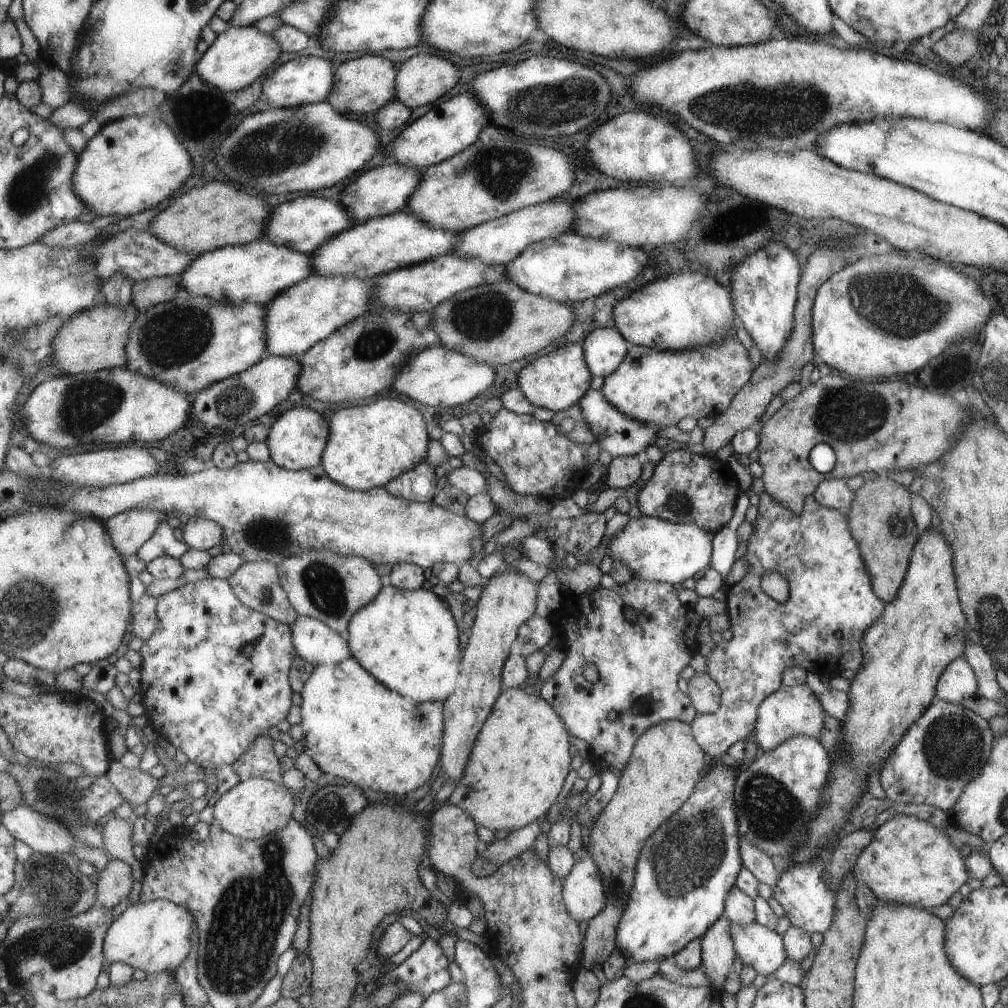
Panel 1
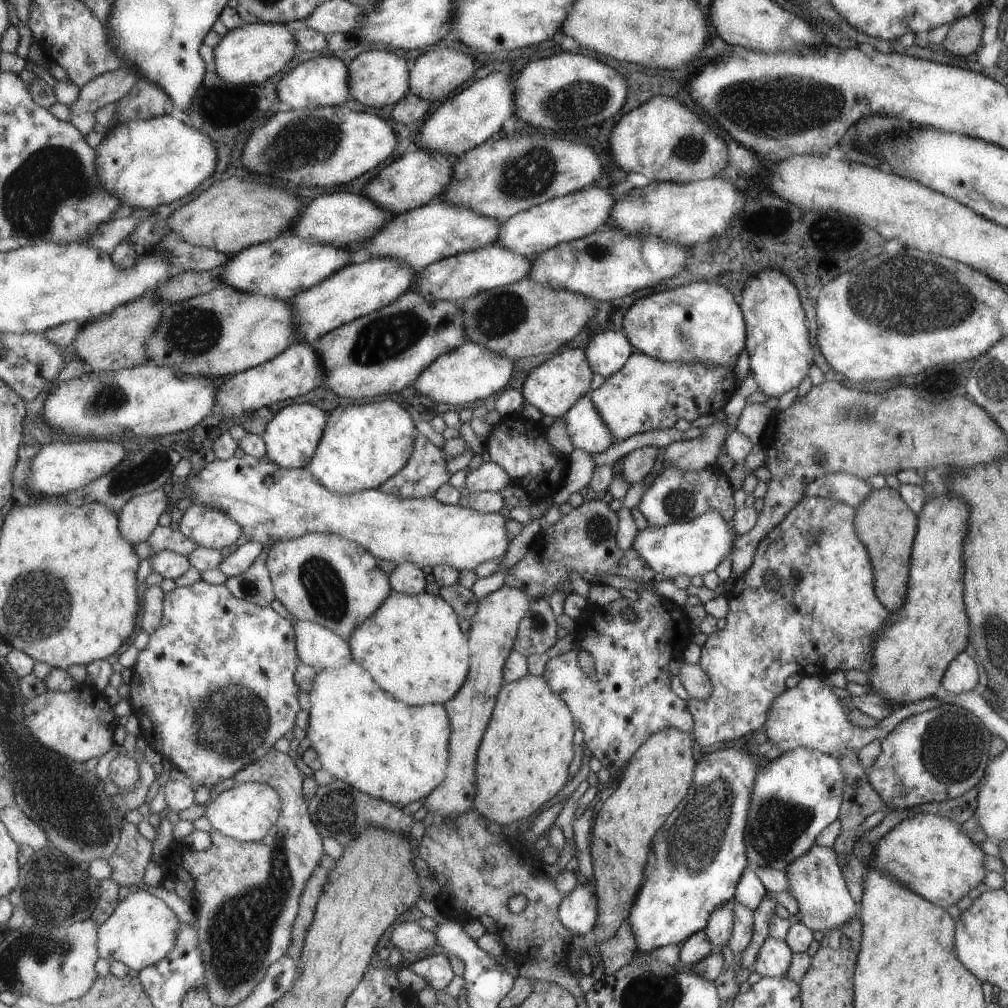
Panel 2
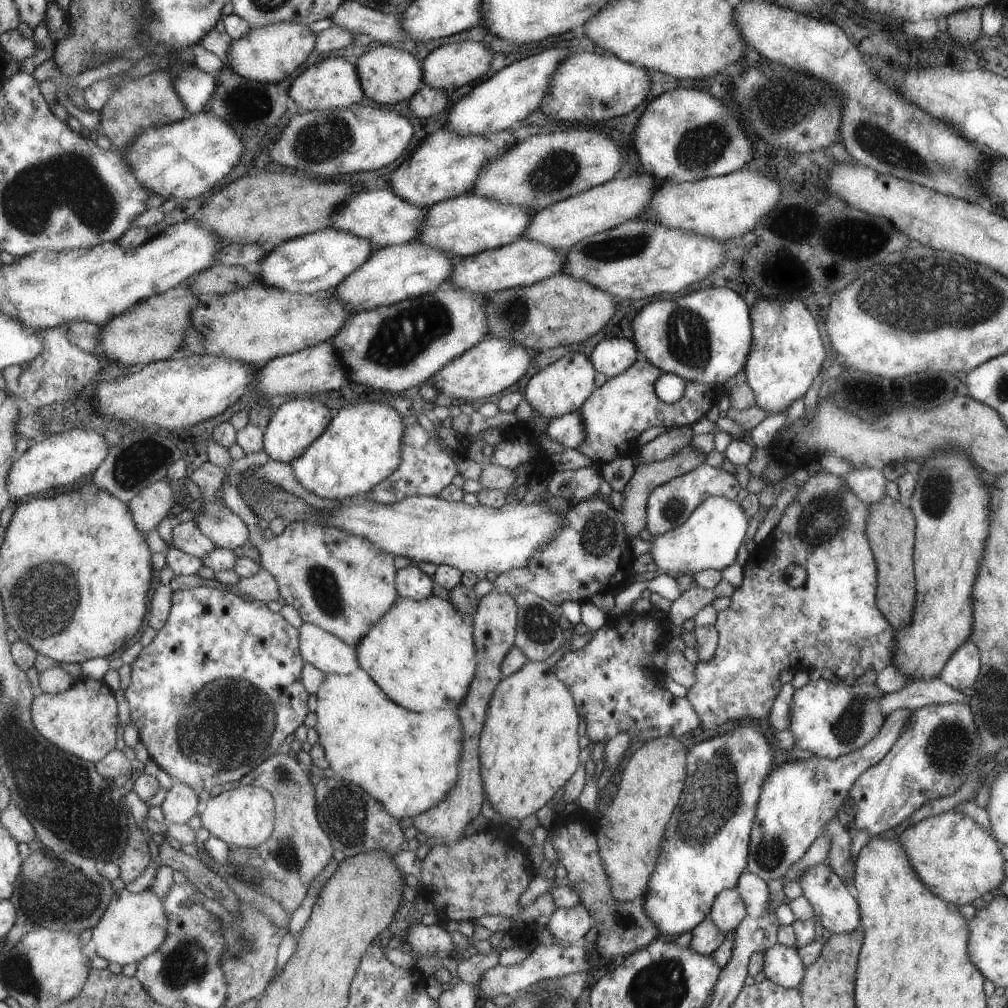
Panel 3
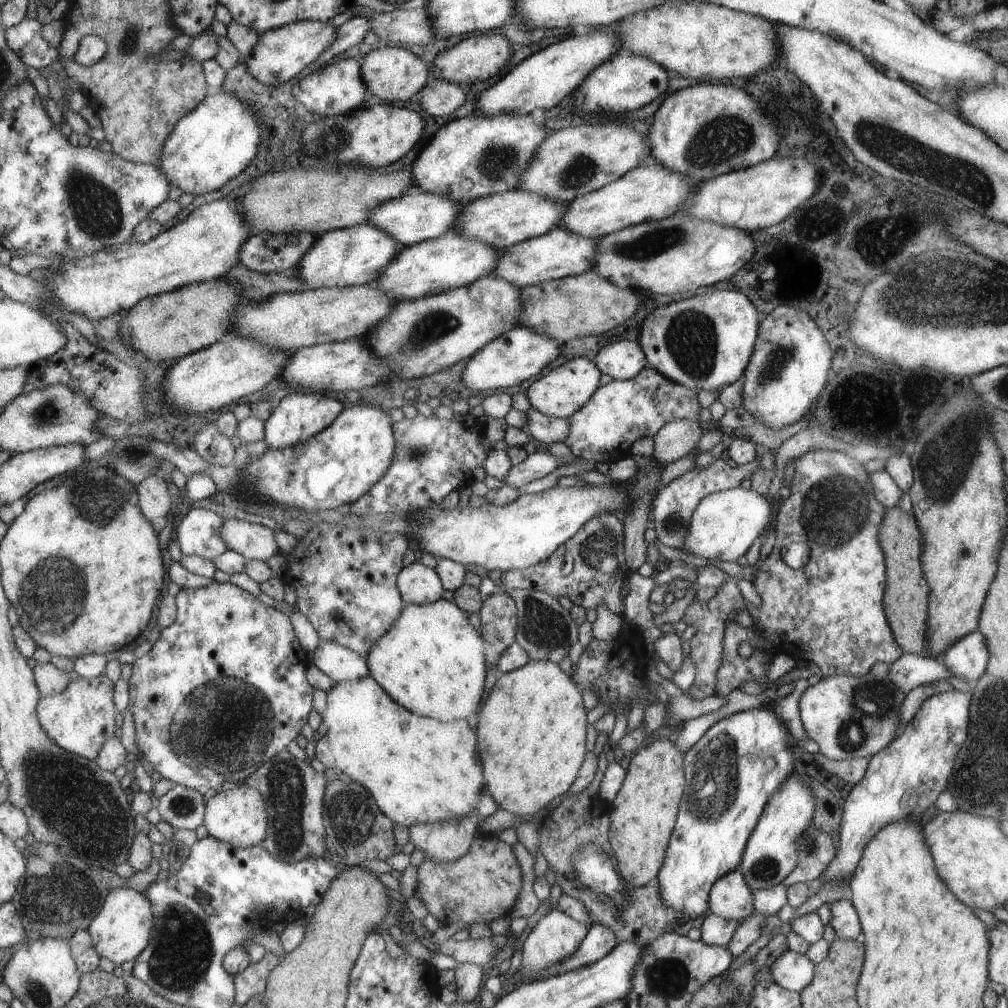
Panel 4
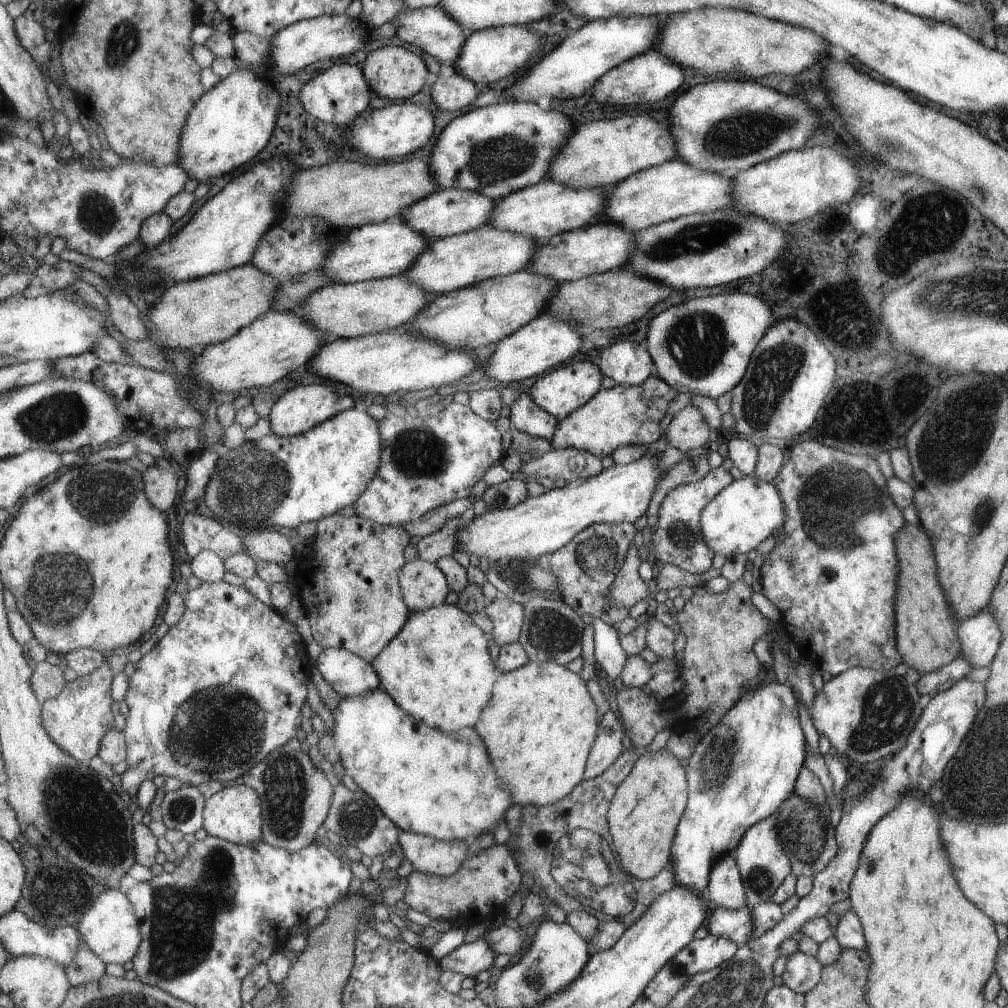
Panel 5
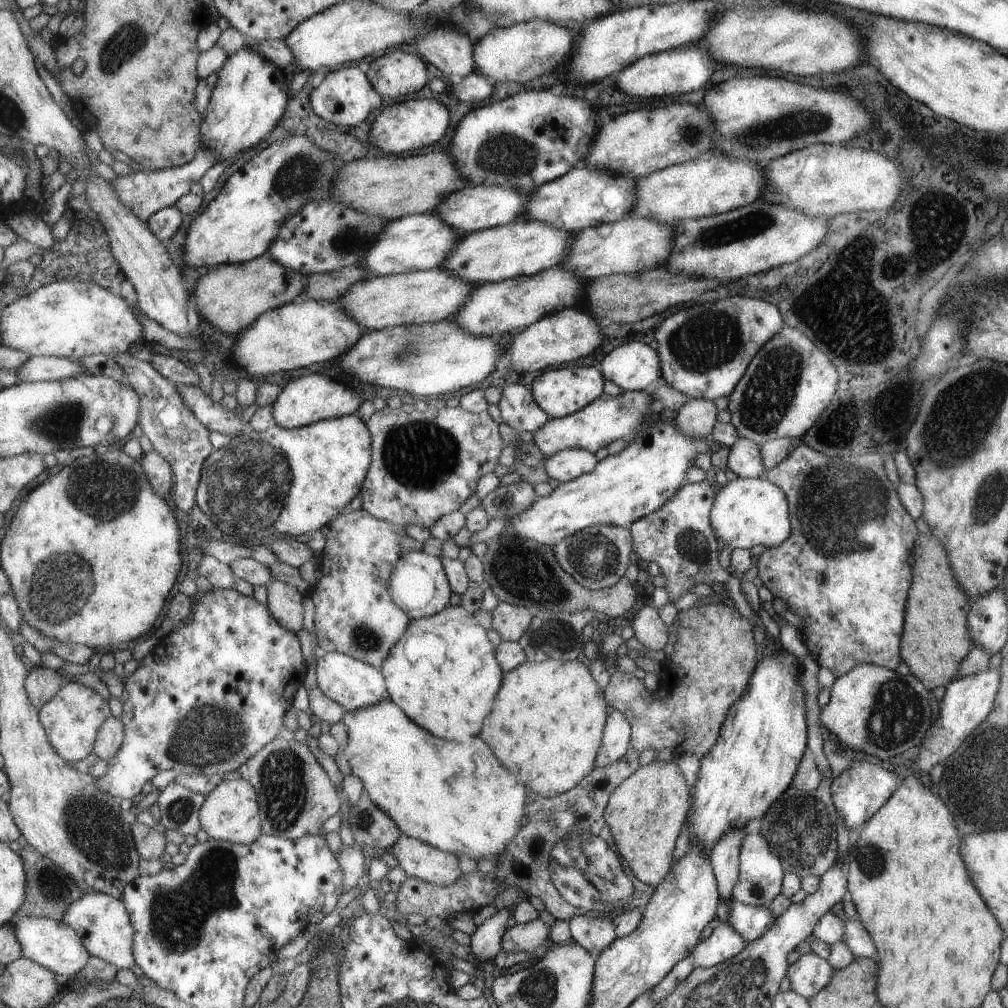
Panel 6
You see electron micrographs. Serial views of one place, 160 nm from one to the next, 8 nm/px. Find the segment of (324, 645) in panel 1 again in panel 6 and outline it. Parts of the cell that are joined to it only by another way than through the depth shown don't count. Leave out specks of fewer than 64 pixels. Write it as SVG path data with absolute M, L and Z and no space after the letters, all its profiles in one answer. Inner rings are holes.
M337 651L325 652L316 665L317 686L321 687L329 698L342 704L349 712L377 704L381 699L390 698L386 676L382 669L375 665Z

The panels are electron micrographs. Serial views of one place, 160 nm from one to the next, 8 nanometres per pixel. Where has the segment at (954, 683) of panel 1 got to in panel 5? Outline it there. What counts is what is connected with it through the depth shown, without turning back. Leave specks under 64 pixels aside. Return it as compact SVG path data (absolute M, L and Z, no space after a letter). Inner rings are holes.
M985 608L971 618L963 618L957 623L960 656L975 669L990 665L999 650L1001 630L997 620Z

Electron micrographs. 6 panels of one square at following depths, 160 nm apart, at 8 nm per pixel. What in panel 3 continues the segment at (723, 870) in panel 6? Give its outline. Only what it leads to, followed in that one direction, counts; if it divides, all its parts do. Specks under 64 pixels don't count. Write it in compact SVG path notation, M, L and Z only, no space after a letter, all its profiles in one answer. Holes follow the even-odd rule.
M730 888L717 896L708 917L723 934L726 934L729 930L733 930L745 915L745 903L739 893Z

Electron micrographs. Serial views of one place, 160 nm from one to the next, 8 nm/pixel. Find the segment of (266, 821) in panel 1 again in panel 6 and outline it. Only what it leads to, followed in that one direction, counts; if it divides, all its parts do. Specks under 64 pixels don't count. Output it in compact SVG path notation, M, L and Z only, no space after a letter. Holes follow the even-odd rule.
M243 778L223 781L211 794L206 796L200 810L202 830L217 840L231 841L233 844L253 844L264 832L258 792L251 781Z

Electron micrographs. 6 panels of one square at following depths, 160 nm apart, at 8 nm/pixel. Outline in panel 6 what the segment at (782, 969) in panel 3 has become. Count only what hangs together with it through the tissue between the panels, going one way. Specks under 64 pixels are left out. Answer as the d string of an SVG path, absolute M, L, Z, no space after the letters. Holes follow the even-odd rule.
M815 953L800 955L787 967L787 978L790 990L801 996L811 998L830 982L834 969L826 959L819 958Z

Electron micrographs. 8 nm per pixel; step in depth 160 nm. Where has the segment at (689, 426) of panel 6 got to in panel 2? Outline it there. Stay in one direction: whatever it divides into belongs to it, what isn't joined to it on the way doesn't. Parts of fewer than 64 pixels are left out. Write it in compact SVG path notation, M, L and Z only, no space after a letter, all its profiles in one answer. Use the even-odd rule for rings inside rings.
M641 447L618 458L621 466L620 477L625 483L631 485L644 479L655 462L657 449L657 447Z

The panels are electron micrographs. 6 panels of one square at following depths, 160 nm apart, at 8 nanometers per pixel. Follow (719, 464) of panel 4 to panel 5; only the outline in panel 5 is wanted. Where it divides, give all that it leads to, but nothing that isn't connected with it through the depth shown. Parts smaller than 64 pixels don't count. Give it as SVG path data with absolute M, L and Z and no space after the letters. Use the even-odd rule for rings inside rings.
M722 465L710 469L701 479L692 483L676 486L660 500L657 510L657 522L651 528L652 537L647 547L652 547L658 564L671 563L685 572L699 576L709 568L713 552L706 547L702 539L701 510L714 496L732 483L733 478Z

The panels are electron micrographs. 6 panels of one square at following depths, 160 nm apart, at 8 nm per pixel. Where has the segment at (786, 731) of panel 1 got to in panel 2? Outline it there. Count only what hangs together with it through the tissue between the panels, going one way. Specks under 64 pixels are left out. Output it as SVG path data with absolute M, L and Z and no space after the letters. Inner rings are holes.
M802 675L795 686L785 688L782 694L770 704L763 733L772 746L776 746L782 752L801 745L817 749L833 757L838 756L840 750L853 749L857 752L863 745L869 744L875 738L880 738L880 740L884 738L885 732L879 732L877 728L851 725L846 718L847 712L849 711L835 694L831 693L822 678Z

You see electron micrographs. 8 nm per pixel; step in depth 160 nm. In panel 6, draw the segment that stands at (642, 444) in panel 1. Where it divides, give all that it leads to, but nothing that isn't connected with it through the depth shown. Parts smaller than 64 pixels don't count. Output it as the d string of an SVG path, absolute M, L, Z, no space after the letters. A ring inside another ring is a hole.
M523 384L505 386L498 405L503 422L510 424L515 430L527 430L533 435L552 419L552 416L539 406L532 389Z

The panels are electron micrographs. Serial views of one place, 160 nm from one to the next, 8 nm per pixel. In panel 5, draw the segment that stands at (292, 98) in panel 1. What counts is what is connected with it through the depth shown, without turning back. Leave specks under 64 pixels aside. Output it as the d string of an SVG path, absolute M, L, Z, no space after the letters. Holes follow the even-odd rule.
M341 63L320 71L313 80L302 86L300 99L307 112L315 118L346 127L366 110L373 94L362 67Z

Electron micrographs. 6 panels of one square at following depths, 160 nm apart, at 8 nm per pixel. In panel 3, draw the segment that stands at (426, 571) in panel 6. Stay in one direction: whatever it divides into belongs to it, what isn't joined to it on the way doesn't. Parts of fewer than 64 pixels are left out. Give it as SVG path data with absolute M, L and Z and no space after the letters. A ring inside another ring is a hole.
M413 562L405 568L398 570L396 585L401 597L413 600L423 600L433 594L437 583L421 567Z

